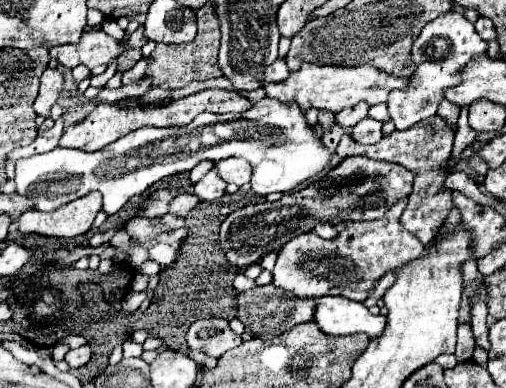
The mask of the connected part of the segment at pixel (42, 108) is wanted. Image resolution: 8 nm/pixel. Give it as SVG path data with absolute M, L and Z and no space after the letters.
M47 68L40 77L39 95L33 103L33 109L37 115L47 117L51 105L57 101L59 93L63 89L63 75L59 69Z

